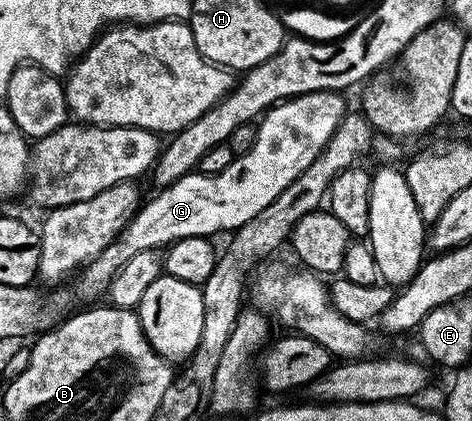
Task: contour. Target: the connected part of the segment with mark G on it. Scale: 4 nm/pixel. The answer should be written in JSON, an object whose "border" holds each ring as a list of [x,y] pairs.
{"border":[[[317,91],[274,104],[261,116],[260,122],[257,124],[258,132],[252,149],[248,149],[248,153],[243,155],[236,155],[232,165],[228,165],[228,169],[215,175],[201,173],[185,175],[172,185],[154,193],[158,195],[152,196],[151,199],[149,196],[126,224],[126,228],[118,234],[118,238],[111,241],[85,268],[86,276],[83,277],[82,283],[86,286],[86,295],[90,301],[97,300],[94,298],[101,291],[103,294],[109,288],[114,274],[128,261],[132,261],[132,257],[136,257],[136,253],[152,251],[163,245],[180,241],[184,237],[196,237],[197,235],[214,237],[217,231],[233,233],[239,227],[244,226],[246,222],[252,221],[258,213],[267,209],[268,205],[272,205],[272,201],[275,201],[276,197],[279,197],[288,185],[296,181],[308,169],[312,161],[316,161],[318,155],[328,145],[334,130],[337,129],[348,112],[346,97],[341,91]]]}

